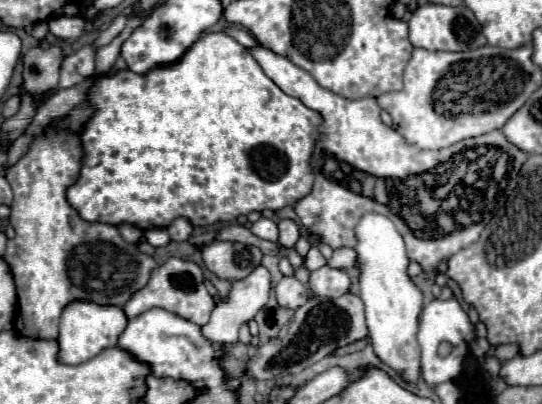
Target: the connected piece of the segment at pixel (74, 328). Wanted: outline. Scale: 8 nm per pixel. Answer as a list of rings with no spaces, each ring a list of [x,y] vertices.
[[[73,303],[65,307],[61,313],[61,325],[59,325],[59,353],[57,361],[61,363],[83,363],[95,355],[99,355],[103,349],[117,347],[117,341],[121,333],[125,331],[129,319],[125,317],[123,309],[117,309],[113,305],[89,305],[89,303]]]

